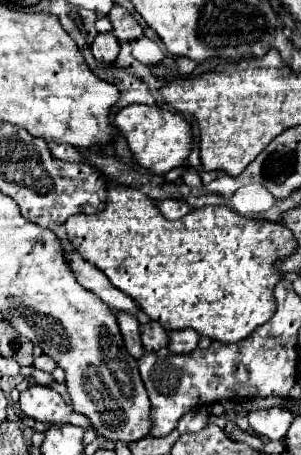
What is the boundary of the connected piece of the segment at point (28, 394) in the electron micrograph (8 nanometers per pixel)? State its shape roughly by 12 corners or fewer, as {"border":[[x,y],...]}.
{"border":[[31,385],[19,397],[25,417],[89,429],[57,391]]}

